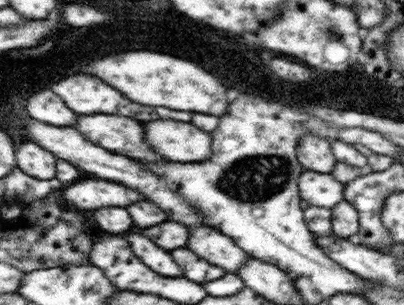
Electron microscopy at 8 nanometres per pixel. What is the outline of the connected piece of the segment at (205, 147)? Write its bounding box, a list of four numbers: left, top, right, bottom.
[144,120,212,162]

